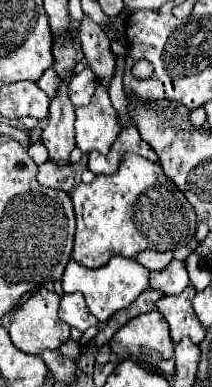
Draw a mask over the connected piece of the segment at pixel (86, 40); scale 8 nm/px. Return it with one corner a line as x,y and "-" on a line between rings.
87,17
79,23
79,39
91,71
99,77
101,85
109,87
113,79
113,69
115,69
115,55
109,47
111,39
97,23
93,23

